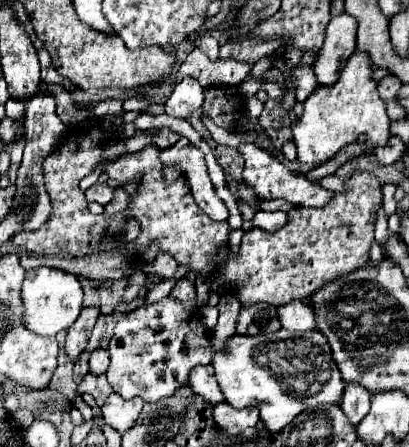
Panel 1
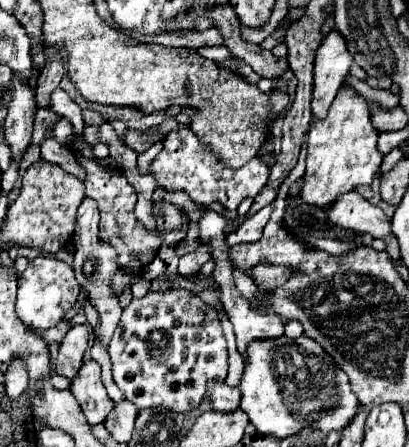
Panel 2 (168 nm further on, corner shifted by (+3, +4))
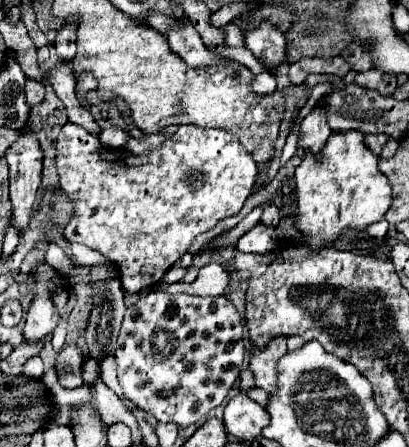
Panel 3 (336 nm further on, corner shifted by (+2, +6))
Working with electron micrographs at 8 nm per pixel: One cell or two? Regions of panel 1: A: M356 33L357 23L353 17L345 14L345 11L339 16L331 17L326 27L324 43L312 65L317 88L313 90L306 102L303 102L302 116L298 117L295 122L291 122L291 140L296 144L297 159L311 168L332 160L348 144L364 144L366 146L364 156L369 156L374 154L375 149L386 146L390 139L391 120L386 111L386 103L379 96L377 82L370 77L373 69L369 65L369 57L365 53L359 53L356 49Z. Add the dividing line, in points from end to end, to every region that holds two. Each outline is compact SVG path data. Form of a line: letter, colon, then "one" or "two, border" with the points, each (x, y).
A: two, border (357, 52), (341, 67), (339, 76), (333, 83), (317, 86)

